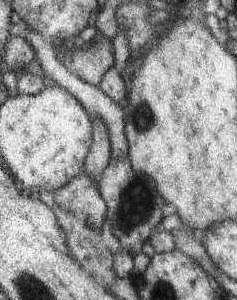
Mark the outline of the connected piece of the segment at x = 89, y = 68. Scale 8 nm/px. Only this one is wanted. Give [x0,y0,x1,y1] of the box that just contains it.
[69,37,114,87]

